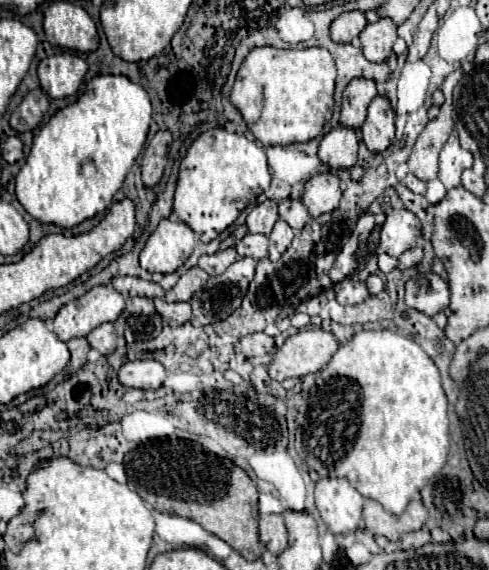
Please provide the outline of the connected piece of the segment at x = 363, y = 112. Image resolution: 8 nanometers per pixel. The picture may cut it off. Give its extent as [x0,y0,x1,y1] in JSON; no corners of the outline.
[341,78,377,130]

